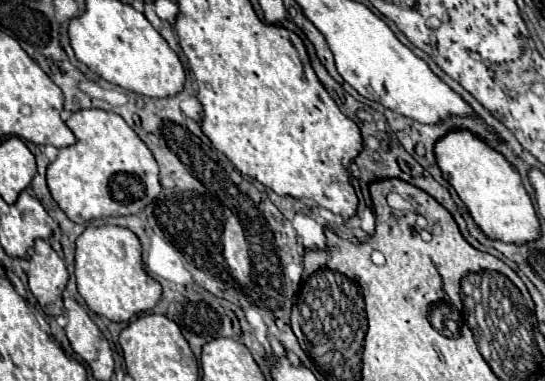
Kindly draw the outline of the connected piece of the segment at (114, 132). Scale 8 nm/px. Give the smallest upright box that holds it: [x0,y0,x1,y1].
[47,110,161,224]

